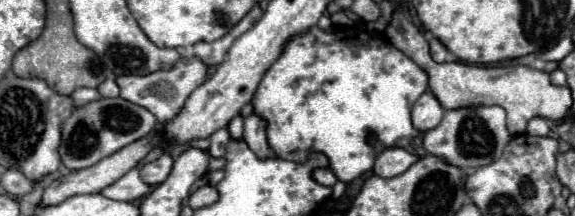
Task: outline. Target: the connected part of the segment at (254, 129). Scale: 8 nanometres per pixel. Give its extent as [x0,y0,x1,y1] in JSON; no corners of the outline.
[243,113,273,159]

